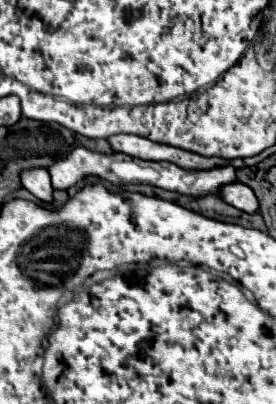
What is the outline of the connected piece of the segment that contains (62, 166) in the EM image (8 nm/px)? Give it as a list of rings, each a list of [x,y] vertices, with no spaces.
[[[75,148],[73,154],[65,156],[65,160],[57,160],[57,164],[53,164],[53,168],[49,168],[53,188],[69,190],[69,186],[75,186],[77,182],[81,182],[87,176],[107,180],[109,166],[119,160],[125,160],[125,156],[121,156],[121,154],[103,156],[103,154],[89,152],[85,148]]]

